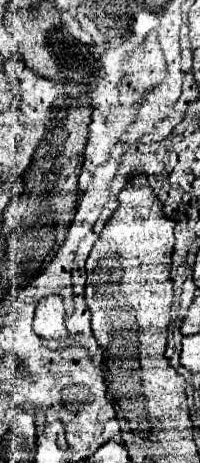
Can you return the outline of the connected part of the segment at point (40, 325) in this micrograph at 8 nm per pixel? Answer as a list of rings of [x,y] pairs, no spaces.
[[[49,295],[39,301],[39,305],[35,309],[33,331],[43,339],[67,341],[69,333],[65,327],[65,311],[63,311],[61,297]]]

